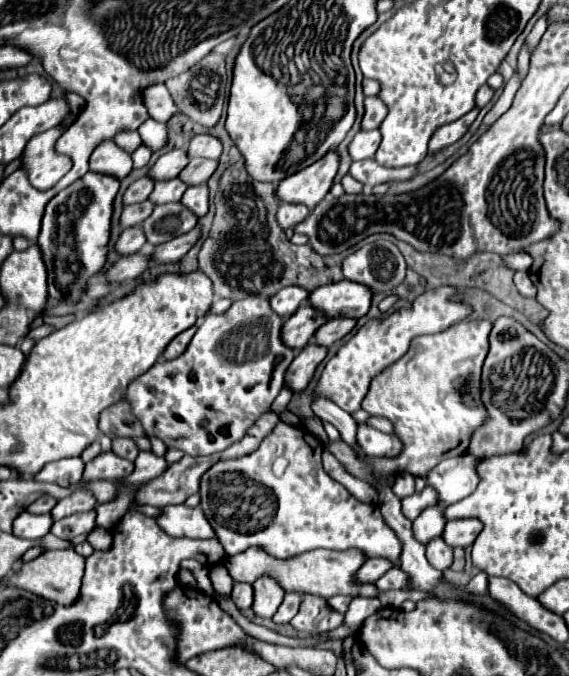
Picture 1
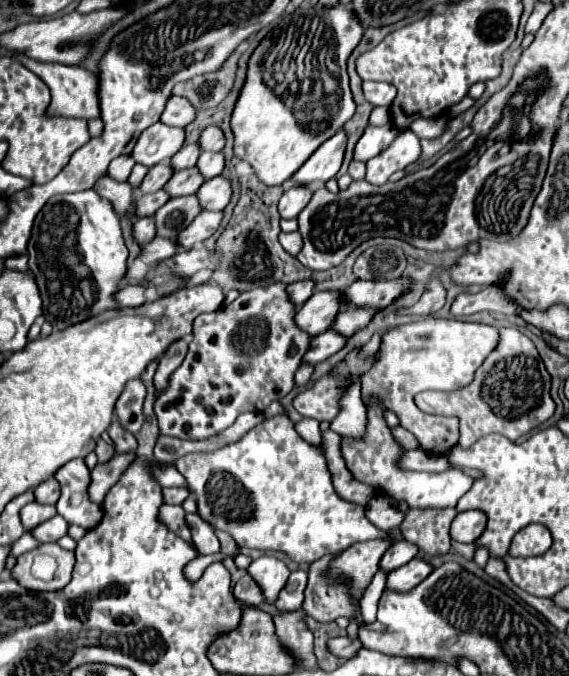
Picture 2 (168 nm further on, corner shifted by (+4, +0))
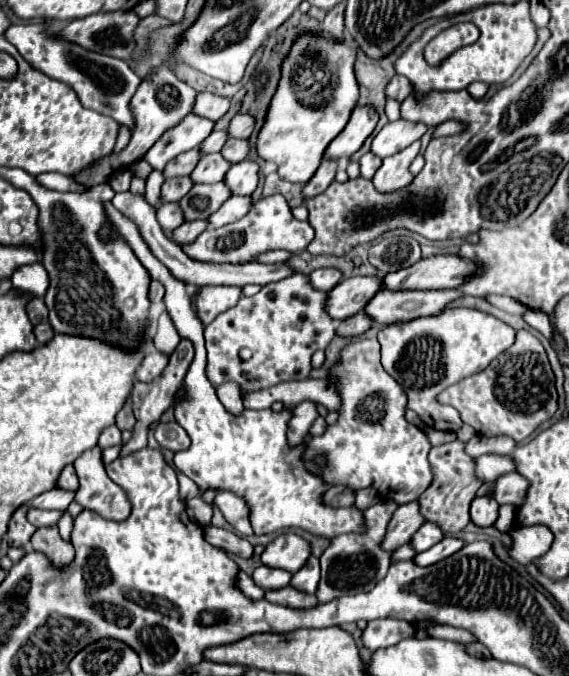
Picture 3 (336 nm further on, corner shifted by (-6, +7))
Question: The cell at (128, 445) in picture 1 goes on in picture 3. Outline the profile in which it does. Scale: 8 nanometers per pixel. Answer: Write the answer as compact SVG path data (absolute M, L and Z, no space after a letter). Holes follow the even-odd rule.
M125 404L125 406L121 408L121 412L117 414L115 426L117 426L119 430L133 430L133 426L135 426L135 416L133 416L133 410L131 410L129 404Z

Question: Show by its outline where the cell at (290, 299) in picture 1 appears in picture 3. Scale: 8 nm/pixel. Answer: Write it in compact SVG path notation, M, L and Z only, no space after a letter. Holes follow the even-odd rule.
M321 268L321 270L315 270L309 274L309 280L311 280L311 286L315 290L321 290L321 292L329 292L339 280L341 280L341 274L339 270L335 268Z

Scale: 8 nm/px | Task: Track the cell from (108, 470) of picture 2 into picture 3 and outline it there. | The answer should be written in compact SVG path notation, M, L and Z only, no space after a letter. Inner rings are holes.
M181 340L177 350L171 354L169 358L169 364L165 366L163 374L159 378L155 378L155 382L149 382L145 388L137 388L137 382L133 386L133 412L135 412L135 418L137 418L137 424L135 424L135 430L133 430L133 438L121 448L121 454L119 456L127 456L127 454L133 454L141 448L147 446L147 432L149 432L149 426L159 420L159 416L173 406L173 400L175 400L175 394L179 390L179 386L183 384L183 378L185 378L185 372L189 368L193 360L193 344L189 340Z

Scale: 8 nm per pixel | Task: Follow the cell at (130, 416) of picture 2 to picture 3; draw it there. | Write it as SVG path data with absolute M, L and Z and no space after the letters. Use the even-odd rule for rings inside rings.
M149 352L145 356L145 360L143 360L143 364L137 370L137 380L141 380L141 382L153 382L163 372L163 368L167 366L167 362L169 362L169 358L165 354L161 354L161 352Z

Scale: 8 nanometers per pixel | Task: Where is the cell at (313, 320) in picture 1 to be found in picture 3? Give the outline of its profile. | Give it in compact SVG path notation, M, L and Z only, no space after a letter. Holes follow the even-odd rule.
M355 276L341 280L327 294L327 314L333 320L345 320L363 310L363 306L373 298L373 294L381 288L381 280L375 276Z

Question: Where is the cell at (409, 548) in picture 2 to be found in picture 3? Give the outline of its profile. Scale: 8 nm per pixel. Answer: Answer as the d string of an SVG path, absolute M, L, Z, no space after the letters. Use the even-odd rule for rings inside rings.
M425 522L415 536L411 538L411 544L415 548L415 552L425 552L427 548L431 548L433 544L437 544L443 536L439 534L439 526L431 526L431 522Z

